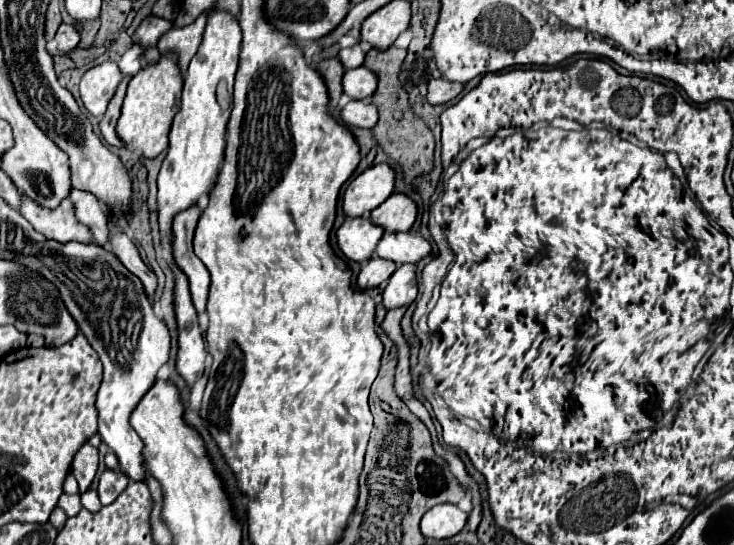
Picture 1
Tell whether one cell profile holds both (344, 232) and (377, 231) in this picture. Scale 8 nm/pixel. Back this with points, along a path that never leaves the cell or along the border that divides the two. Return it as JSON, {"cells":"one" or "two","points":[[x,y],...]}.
{"cells":"one","points":[[360,238]]}

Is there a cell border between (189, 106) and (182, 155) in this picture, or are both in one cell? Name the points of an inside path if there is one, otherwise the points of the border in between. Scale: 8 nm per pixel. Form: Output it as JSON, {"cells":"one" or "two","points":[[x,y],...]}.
{"cells":"one","points":[[181,154]]}

